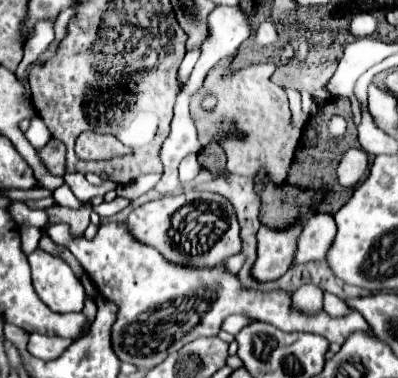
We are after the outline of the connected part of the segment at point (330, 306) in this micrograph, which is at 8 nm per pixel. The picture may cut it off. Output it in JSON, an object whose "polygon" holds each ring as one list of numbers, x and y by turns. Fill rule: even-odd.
{"polygon":[[324,294,324,310,332,316,332,318,338,318,338,316,344,316,348,312,348,306,342,298,334,296,334,294]]}

